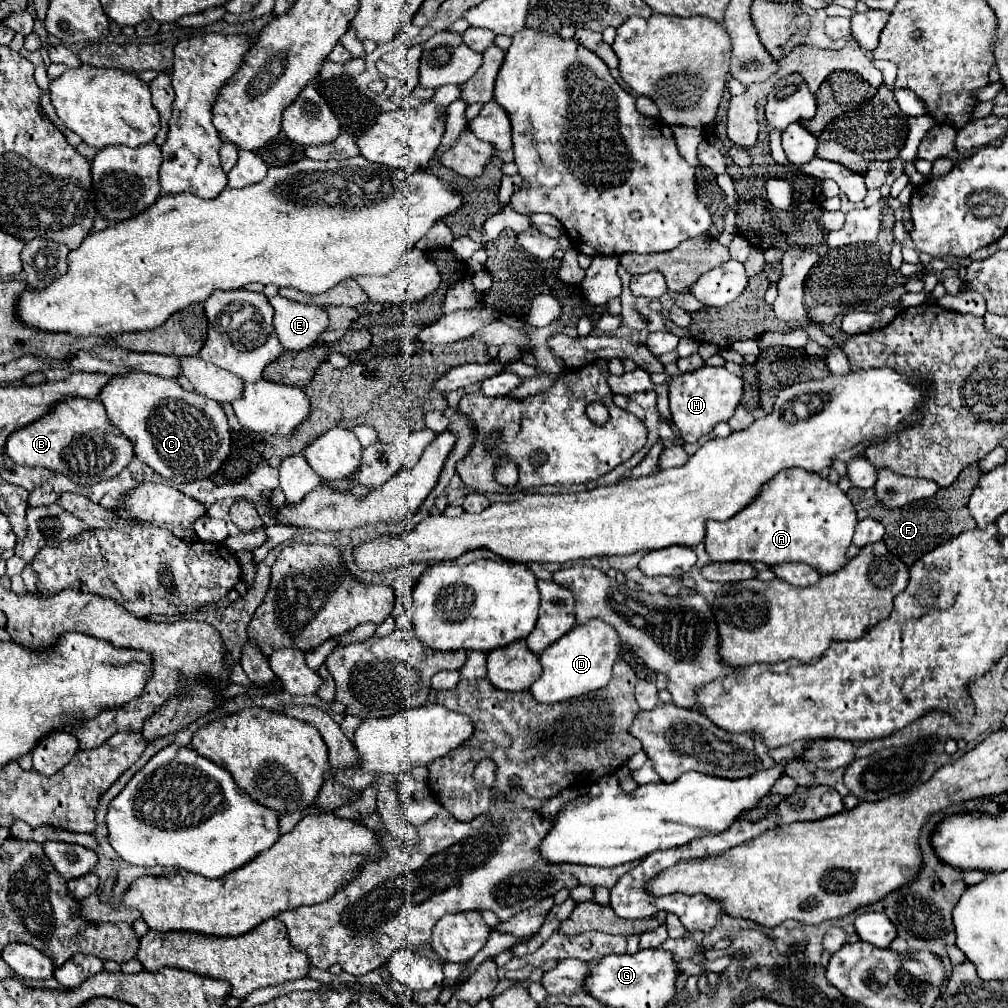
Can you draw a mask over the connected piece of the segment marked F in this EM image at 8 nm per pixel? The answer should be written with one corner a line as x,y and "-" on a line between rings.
977,466
965,468
959,478
955,480
955,484
947,486
947,488
939,488
939,492
927,500
921,500
917,504
911,504
909,508
883,508
883,504
879,504
877,496
875,496
875,488
871,490
859,490
859,488
849,488
847,496
851,498
851,502
855,504
857,516
859,520
863,518
875,518
879,522
885,524
887,534
885,534
885,542
887,548
899,556
901,560
905,560
907,566
911,566
915,560
919,560
925,552
933,550
935,546
951,540
953,536
959,536
963,530
975,530
977,524
975,520
969,516
967,510
967,502
969,496
973,492
973,488
977,486
981,478
981,472
977,470

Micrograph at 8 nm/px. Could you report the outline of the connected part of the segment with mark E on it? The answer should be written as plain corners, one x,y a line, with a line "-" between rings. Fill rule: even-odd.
281,296
269,298
275,310
275,332
285,350
305,350
327,330
329,316
321,306
299,304

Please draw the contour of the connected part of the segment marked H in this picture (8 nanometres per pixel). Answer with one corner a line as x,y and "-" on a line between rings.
701,366
695,372
673,376
669,382
669,402
673,412
673,422
685,442
697,442
701,436
709,434
715,424
729,420
739,406
743,396
743,380
731,374
727,368

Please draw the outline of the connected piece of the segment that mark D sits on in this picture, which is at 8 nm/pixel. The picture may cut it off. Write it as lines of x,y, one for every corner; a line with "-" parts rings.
589,620
587,624
575,624
563,640
557,640
539,656
543,674
537,682
533,682
531,692
533,696
543,704
555,704
561,700
569,700
575,696
583,696
589,692
595,692
611,680
613,664
617,662
621,652
619,634
609,624
603,624
603,620

